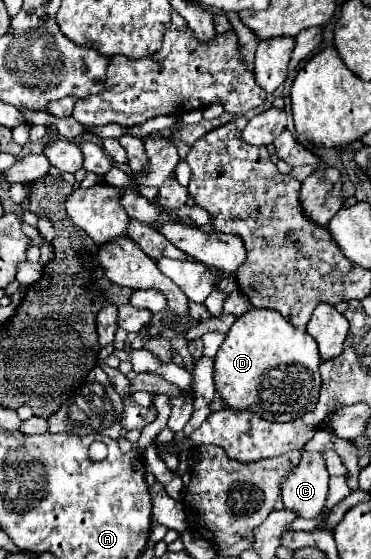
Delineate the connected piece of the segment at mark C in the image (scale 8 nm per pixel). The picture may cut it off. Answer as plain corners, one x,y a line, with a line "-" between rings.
304,451
300,465
282,483
284,509
294,511
302,519
320,521
318,529
326,529
328,513
324,513
328,497
328,471
320,453

